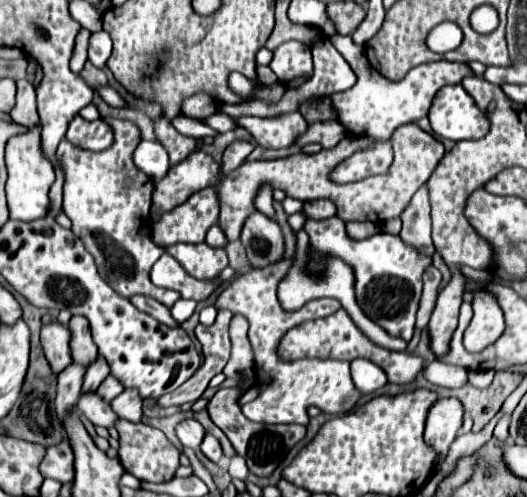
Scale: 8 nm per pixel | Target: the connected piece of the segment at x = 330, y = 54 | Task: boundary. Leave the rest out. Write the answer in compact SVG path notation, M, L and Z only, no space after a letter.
M320 39L312 45L313 74L304 85L300 85L298 89L286 89L286 93L282 95L280 101L276 103L264 103L258 99L252 101L244 101L238 105L220 105L220 111L232 115L232 117L246 117L246 115L256 115L256 117L278 117L284 113L292 113L298 109L300 103L314 99L314 97L322 97L322 95L330 95L330 93L338 93L338 91L346 91L356 83L356 75L352 73L352 67L344 61L344 57L336 51L336 47L330 45L328 39Z

